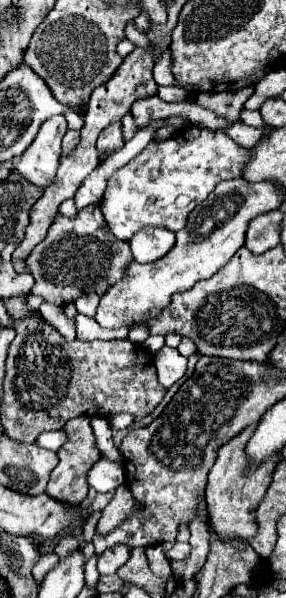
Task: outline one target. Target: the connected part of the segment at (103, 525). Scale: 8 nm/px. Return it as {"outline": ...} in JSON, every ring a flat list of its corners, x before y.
{"outline":[[126,485,118,487,112,501,104,507,102,517,96,525,98,533,110,533,110,529,118,527,126,517,130,517,130,513,134,513,138,505,134,505,134,497,130,497,130,491,126,489]]}

